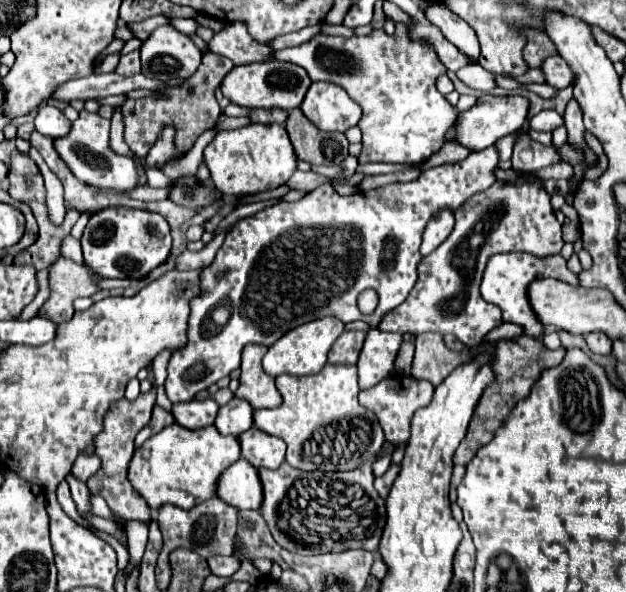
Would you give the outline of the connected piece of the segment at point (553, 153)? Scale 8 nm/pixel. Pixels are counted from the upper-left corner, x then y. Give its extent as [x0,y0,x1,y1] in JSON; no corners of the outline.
[513,134,561,172]

